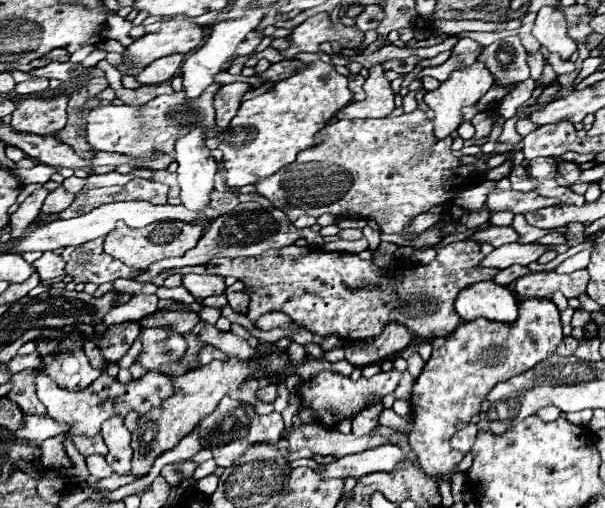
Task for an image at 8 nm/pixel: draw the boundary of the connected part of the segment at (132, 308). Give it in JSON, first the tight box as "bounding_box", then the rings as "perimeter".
{"bounding_box":[102,295,158,325],"perimeter":[[[132,295],[132,299],[124,305],[112,307],[112,311],[108,311],[102,319],[102,323],[110,325],[118,325],[118,323],[126,323],[126,321],[140,321],[142,317],[152,315],[158,309],[158,297],[156,295]]]}

